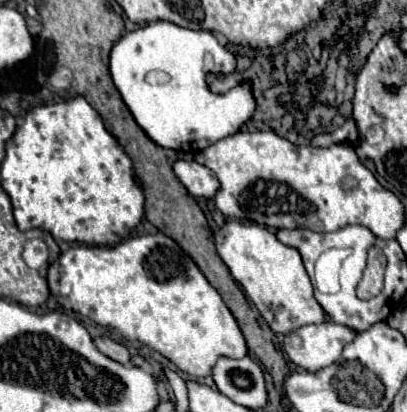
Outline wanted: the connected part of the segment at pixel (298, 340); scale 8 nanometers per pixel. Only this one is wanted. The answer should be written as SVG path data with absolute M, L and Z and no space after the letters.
M334 321L304 325L284 337L284 353L294 365L306 371L320 371L340 359L342 349L356 335L352 327Z

